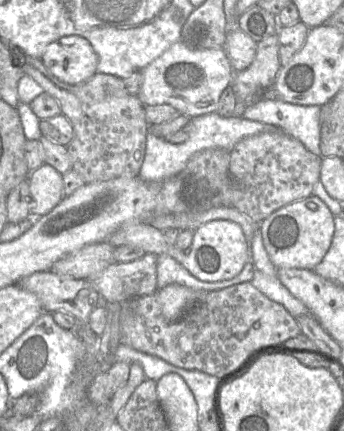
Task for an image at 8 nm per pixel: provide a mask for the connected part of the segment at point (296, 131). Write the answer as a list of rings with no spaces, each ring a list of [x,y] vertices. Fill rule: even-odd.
[[[279,98],[276,106],[283,122],[274,126],[299,140],[313,154],[321,156],[321,106],[298,105]]]

